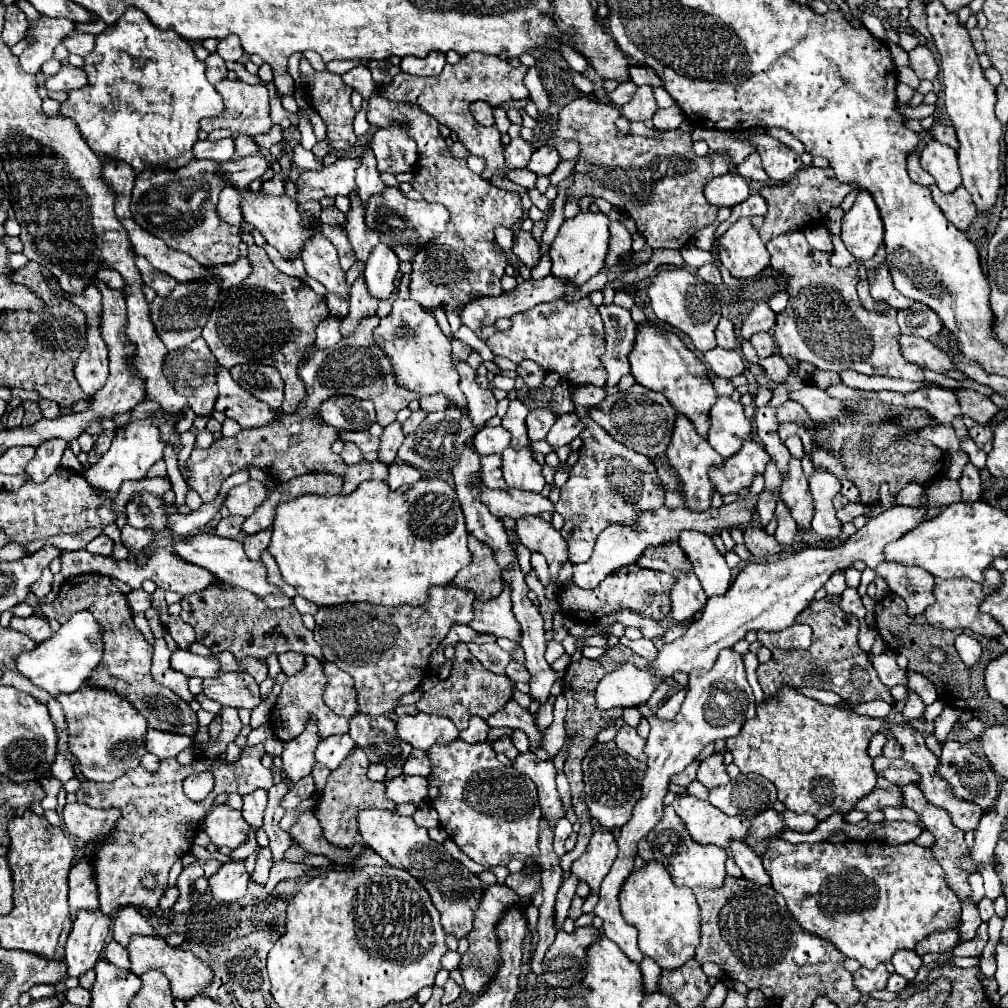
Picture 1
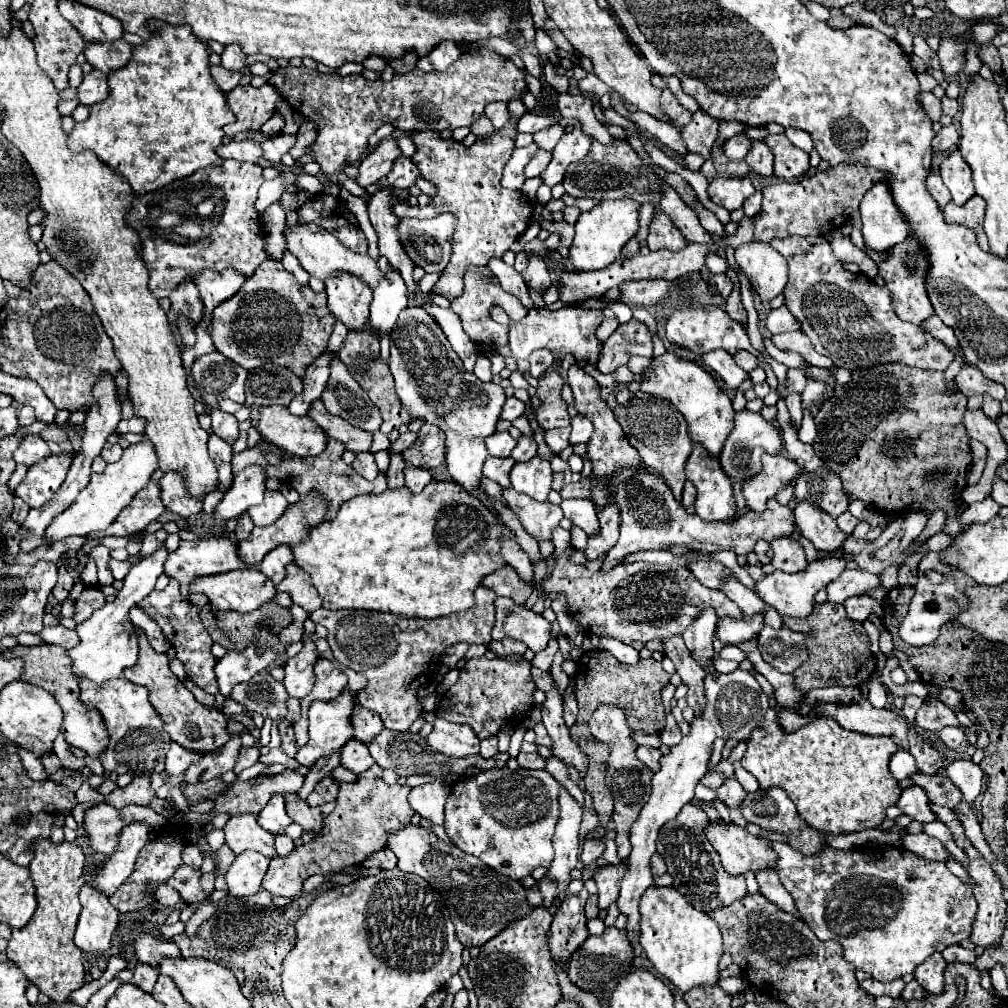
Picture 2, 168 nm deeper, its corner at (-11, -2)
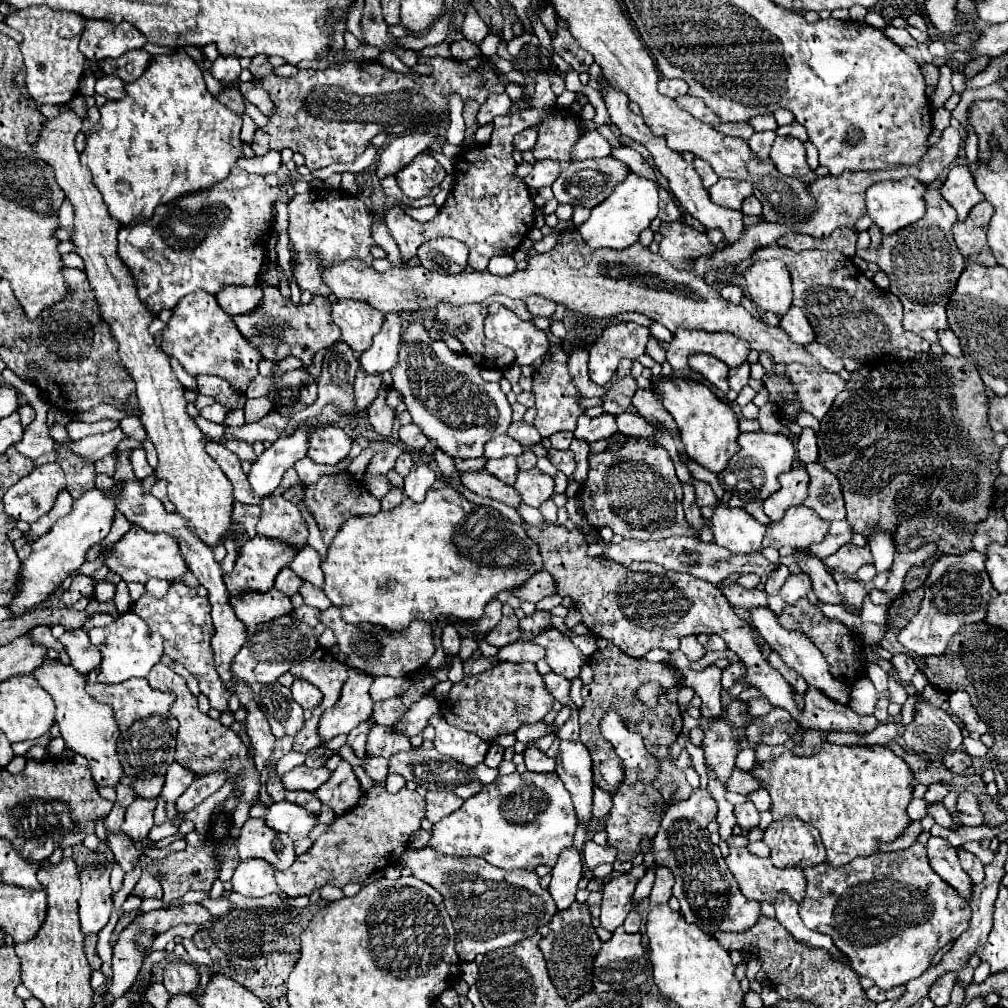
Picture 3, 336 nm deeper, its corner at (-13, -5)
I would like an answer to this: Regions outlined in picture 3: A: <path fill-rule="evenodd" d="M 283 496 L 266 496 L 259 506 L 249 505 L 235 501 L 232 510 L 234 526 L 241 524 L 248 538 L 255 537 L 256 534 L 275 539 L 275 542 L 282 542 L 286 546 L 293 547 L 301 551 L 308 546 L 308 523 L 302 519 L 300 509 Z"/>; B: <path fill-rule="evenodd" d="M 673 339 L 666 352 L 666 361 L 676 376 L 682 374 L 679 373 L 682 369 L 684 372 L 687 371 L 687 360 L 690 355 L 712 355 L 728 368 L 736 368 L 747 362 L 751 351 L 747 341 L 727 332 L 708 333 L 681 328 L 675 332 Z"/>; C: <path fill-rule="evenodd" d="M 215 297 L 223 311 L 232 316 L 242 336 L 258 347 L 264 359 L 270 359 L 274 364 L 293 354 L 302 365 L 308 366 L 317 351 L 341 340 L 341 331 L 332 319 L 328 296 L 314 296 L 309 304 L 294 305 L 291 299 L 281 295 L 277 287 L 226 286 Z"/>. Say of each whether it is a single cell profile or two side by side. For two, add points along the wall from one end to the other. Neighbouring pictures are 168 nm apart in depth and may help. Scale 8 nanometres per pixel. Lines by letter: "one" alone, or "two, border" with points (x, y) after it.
A: two, border (259, 505), (260, 518), (256, 523), (257, 533)
B: one
C: two, border (263, 288), (260, 304), (254, 311), (232, 316)

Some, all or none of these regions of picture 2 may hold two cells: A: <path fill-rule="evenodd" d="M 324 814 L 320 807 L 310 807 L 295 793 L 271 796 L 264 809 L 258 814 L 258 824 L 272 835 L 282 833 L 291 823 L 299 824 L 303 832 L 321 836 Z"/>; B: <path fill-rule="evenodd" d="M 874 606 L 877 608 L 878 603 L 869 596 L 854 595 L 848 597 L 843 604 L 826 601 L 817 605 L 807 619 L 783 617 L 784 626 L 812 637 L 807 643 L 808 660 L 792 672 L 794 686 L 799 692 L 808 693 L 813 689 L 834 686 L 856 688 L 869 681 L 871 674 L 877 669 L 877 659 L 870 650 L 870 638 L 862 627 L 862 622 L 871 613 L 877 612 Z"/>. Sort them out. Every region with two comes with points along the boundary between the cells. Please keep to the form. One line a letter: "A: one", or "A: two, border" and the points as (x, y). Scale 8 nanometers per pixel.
A: two, border (285, 795), (284, 808), (293, 822)
B: two, border (843, 604), (845, 612), (861, 623)

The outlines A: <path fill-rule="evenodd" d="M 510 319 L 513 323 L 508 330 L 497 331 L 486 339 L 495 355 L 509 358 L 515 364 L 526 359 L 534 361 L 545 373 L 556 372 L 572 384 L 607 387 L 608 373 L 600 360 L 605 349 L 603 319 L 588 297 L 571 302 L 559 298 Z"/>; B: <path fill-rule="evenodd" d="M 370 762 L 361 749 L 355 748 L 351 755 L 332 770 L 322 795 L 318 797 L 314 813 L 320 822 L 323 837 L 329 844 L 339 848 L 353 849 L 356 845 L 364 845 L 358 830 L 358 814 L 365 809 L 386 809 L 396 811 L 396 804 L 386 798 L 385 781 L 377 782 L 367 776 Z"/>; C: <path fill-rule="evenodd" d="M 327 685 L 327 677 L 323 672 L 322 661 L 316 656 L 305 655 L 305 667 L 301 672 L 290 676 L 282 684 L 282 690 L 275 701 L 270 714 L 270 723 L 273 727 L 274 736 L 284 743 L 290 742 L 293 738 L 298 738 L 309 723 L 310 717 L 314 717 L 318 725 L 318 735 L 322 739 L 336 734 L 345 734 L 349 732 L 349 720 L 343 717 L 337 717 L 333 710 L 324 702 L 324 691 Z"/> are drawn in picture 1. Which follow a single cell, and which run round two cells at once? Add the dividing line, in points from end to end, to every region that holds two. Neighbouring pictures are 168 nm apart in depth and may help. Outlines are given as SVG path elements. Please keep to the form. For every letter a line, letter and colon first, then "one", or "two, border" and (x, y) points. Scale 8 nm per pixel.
A: one
B: one
C: one

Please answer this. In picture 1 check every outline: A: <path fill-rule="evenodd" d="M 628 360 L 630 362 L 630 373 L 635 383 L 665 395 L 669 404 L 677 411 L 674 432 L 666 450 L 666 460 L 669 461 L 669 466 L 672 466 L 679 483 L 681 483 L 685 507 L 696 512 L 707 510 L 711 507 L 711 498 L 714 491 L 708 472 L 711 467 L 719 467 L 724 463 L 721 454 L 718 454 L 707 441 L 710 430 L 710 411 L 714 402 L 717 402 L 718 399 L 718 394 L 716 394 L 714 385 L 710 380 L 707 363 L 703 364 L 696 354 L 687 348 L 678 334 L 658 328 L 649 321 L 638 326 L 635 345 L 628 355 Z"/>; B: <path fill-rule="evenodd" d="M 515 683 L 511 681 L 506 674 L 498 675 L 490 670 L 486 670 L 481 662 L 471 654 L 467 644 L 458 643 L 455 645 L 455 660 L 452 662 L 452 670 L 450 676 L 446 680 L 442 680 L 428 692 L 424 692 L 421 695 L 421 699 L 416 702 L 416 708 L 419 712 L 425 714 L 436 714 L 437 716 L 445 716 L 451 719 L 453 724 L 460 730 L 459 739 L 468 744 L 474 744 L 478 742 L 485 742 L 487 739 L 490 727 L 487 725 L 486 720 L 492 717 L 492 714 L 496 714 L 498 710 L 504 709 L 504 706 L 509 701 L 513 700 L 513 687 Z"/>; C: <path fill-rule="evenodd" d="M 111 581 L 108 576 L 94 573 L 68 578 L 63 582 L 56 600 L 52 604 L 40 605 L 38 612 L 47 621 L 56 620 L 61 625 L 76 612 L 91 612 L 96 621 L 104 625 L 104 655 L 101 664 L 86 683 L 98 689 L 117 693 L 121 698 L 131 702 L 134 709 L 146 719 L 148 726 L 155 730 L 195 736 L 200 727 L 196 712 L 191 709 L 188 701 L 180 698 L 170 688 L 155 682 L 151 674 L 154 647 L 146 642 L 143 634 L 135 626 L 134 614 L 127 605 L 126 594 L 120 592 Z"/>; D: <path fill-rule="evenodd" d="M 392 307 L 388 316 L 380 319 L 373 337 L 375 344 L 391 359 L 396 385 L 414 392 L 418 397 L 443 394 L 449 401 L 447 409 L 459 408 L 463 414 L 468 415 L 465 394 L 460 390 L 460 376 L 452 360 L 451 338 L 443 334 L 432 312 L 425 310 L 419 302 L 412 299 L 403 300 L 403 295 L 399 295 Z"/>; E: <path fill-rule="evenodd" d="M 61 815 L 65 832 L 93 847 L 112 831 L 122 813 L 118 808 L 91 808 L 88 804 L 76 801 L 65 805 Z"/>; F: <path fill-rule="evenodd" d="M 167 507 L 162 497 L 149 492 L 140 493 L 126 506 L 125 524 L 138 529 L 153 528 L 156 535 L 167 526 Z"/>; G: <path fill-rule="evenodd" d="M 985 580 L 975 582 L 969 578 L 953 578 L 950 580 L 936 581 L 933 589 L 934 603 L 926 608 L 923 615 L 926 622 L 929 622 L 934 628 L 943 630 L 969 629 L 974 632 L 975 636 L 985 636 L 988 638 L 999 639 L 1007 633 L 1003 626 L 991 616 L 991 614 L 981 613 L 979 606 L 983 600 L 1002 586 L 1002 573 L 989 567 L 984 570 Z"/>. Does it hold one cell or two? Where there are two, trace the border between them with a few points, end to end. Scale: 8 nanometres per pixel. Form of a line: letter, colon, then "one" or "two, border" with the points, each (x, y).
A: two, border (677, 415), (684, 415), (691, 422), (694, 429), (706, 439)
B: two, border (485, 721), (480, 716), (475, 715), (468, 721), (465, 728), (460, 731)
C: one
D: one
E: one
F: one
G: one

